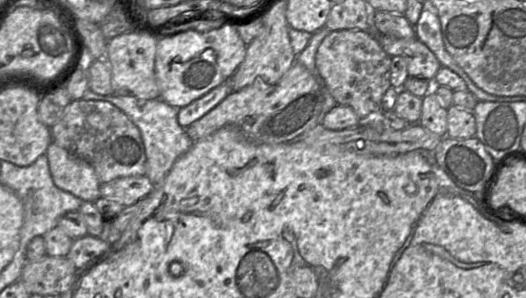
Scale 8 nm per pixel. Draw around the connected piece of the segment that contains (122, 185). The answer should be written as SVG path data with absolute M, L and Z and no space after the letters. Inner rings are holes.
M129 176L113 179L100 185L100 197L129 207L149 195L155 185L145 176Z

